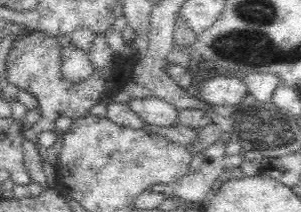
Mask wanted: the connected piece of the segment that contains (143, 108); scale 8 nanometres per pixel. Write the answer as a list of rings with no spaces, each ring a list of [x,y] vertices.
[[[153,95],[146,99],[132,99],[128,105],[131,110],[143,118],[147,125],[166,130],[181,126],[178,111],[169,103],[155,98]]]

